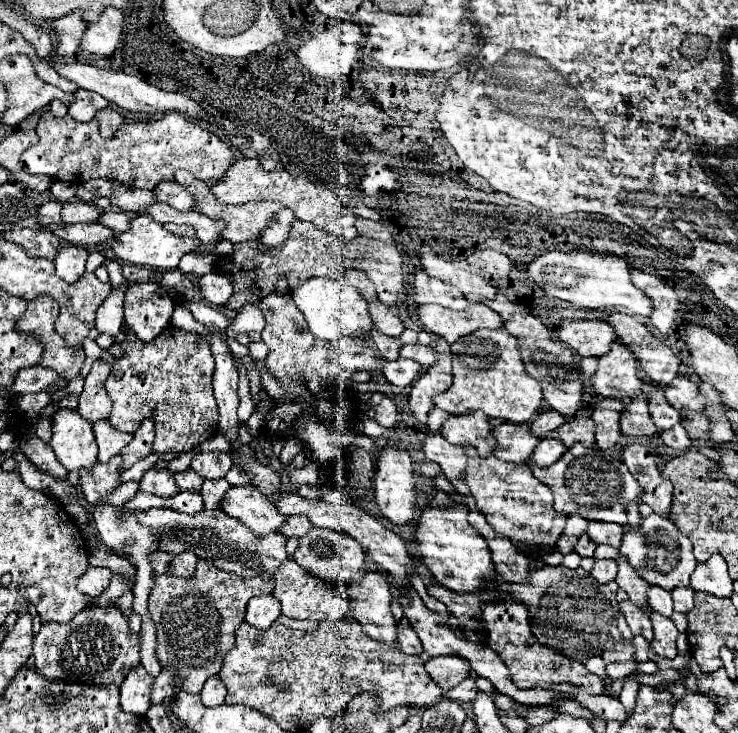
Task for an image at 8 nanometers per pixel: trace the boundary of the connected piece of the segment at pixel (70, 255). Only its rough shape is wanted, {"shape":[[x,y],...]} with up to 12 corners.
{"shape":[[71,245],[55,257],[57,275],[75,283],[85,271],[87,249]]}

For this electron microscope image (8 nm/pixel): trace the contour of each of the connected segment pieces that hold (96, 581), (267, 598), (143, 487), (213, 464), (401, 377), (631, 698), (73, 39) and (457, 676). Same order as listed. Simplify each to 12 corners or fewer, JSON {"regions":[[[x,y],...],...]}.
{"regions":[[[89,567],[81,575],[77,589],[97,597],[107,589],[111,571]],[[273,595],[253,597],[247,603],[245,621],[267,629],[281,615]],[[147,469],[139,491],[171,497],[179,489],[169,469]],[[223,451],[199,453],[191,469],[203,479],[221,479],[231,469]],[[413,359],[387,361],[383,375],[389,383],[407,387],[419,375]],[[633,677],[625,681],[619,701],[627,707],[627,717],[635,709],[637,683]],[[75,11],[55,19],[57,53],[75,55],[87,23]],[[459,655],[431,657],[429,677],[451,689],[469,677],[469,661]]]}

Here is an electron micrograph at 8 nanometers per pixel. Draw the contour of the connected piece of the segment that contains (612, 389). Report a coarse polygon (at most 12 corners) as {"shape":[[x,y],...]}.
{"shape":[[613,343],[591,377],[597,395],[633,397],[643,389],[637,359]]}

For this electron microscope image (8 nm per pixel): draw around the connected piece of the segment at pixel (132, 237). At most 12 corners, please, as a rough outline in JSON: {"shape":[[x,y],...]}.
{"shape":[[137,215],[111,247],[125,263],[177,269],[199,249]]}

